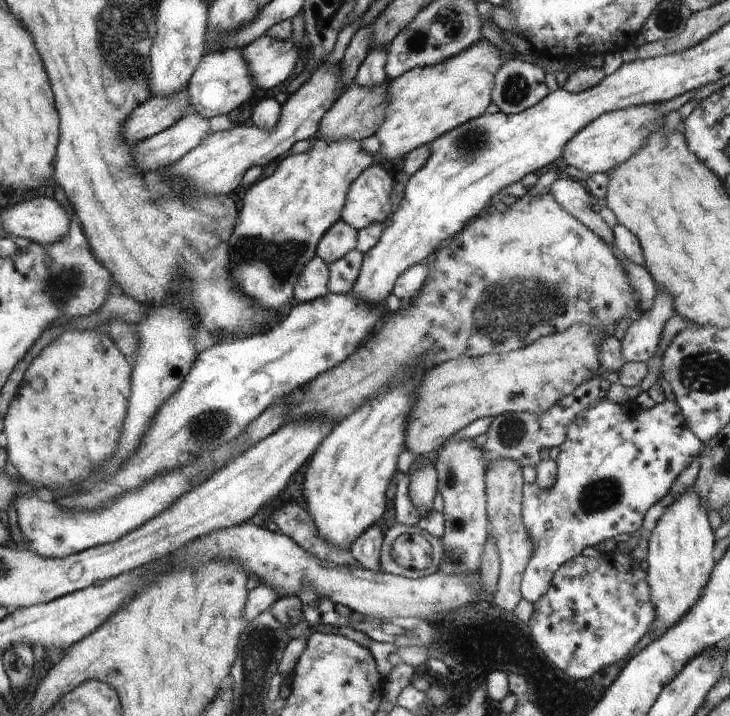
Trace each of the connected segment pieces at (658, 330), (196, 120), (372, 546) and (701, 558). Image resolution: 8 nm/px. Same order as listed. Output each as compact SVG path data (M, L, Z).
M657 286L657 293L652 308L647 312L646 316L641 316L627 328L625 337L621 341L621 353L625 358L625 362L647 363L656 354L656 350L658 350L658 343L660 342L666 321L674 314L672 297L669 293L662 291L661 287Z
M189 111L166 130L136 142L135 161L145 172L171 168L211 134L208 118Z
M383 522L373 524L367 528L354 542L350 548L350 554L357 565L371 571L380 571L379 558L383 546L384 534Z
M693 490L679 496L658 519L648 540L649 589L657 616L651 627L652 638L658 639L674 628L698 603L714 568L714 532L704 512L704 504Z

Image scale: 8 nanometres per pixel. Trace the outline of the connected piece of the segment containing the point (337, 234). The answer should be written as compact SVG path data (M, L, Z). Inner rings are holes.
M340 219L317 244L317 255L329 265L357 248L358 230Z

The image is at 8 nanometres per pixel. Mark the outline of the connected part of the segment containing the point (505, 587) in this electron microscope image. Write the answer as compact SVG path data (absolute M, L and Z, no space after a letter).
M508 459L490 461L487 470L487 488L491 537L496 539L500 561L497 591L493 596L492 604L502 607L505 611L513 611L518 602L523 599L521 580L533 551L530 537L522 522L522 472L520 472L520 465L516 461Z

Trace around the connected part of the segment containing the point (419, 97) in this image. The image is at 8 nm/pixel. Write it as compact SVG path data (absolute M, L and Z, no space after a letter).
M481 38L480 41L476 41L459 55L437 62L432 66L409 70L395 79L388 80L391 82L389 89L391 103L386 112L386 120L376 134L382 144L377 153L380 160L387 166L397 167L410 151L429 145L440 135L445 135L453 128L460 127L461 124L484 115L486 108L492 102L491 92L494 88L495 74L505 62L512 59L514 59L512 54L502 55L499 48L492 45L490 41Z

